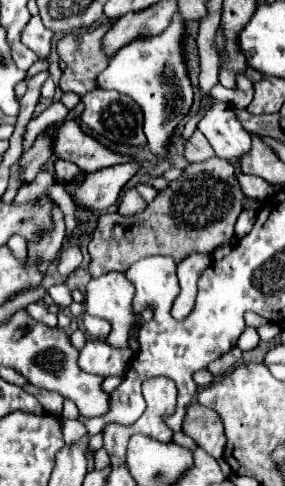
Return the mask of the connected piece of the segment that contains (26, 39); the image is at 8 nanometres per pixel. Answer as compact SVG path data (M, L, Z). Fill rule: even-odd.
M32 16L30 22L26 24L26 30L22 30L20 40L34 50L38 56L46 58L50 54L50 46L52 46L52 36L54 32L48 32L48 28L44 28L40 16Z

